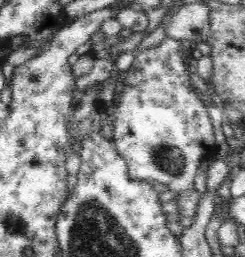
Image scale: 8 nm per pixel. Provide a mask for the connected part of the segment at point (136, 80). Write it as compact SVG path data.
M165 37L158 46L144 49L135 55L131 67L121 78L115 103L106 110L113 121L113 143L118 154L127 165L128 175L132 180L150 181L165 184L170 191L182 194L177 204L181 208L181 216L195 216L199 204L199 193L195 189L194 179L201 161L209 158L213 161L216 154L214 126L204 102L196 95L194 85L190 81L190 65L186 59L195 53L182 49L180 41Z

